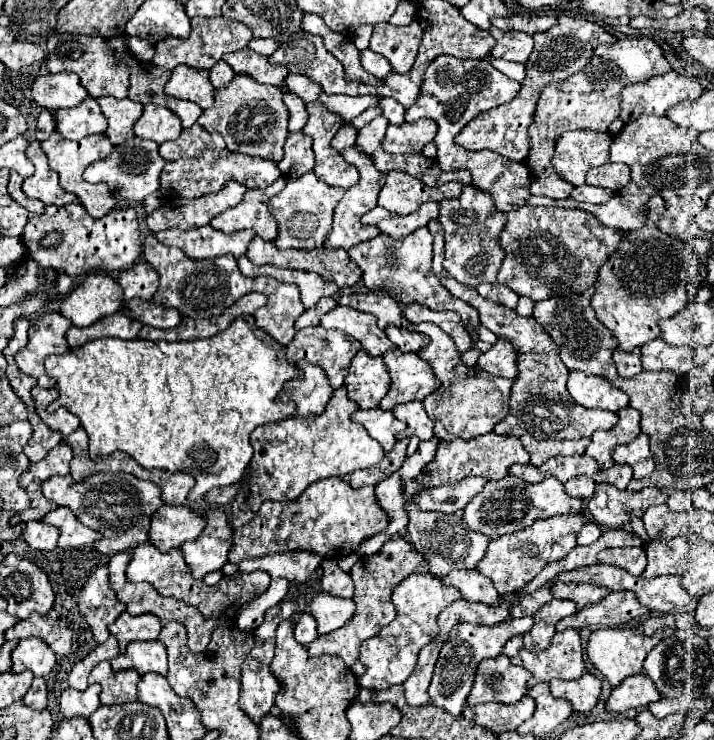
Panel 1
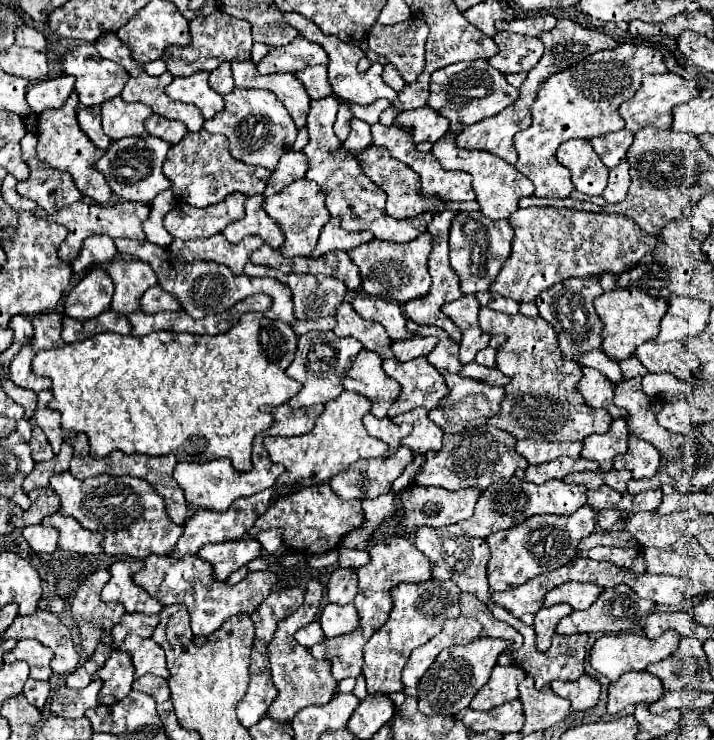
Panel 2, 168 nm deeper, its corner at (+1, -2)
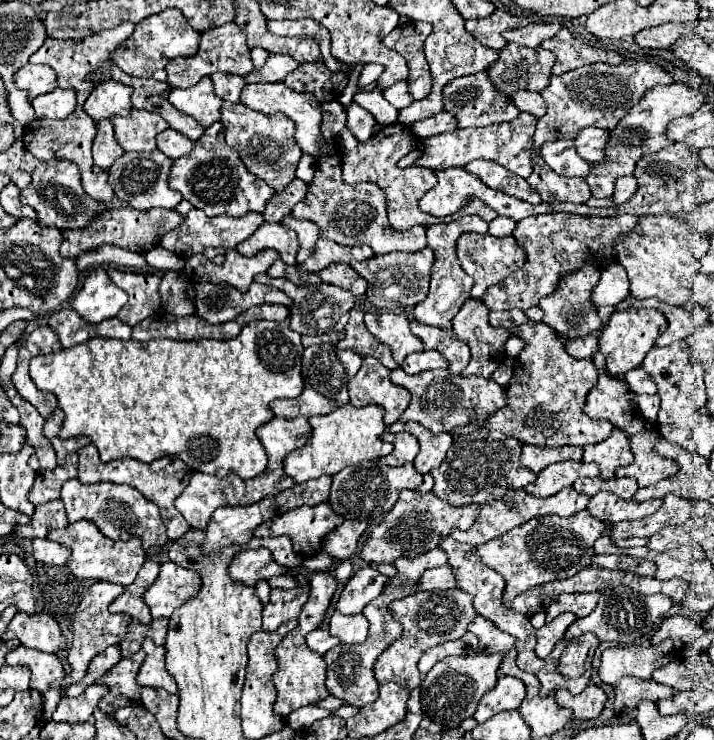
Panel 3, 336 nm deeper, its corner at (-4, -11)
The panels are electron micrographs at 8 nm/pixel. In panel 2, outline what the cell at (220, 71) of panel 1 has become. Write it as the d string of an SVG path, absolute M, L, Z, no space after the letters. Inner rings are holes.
M228 62L220 64L216 70L210 72L210 86L218 94L228 94L228 92L234 90L234 80L232 80L232 72L230 72L230 64Z

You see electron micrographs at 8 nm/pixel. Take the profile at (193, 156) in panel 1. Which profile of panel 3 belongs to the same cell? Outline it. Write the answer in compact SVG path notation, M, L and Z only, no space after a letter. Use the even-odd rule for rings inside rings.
M213 123L205 129L201 139L195 141L193 151L173 161L169 173L169 187L179 191L195 209L205 211L209 217L231 215L241 217L247 211L263 213L265 203L275 195L275 191L259 177L251 175L241 163L237 151L225 143L225 133L221 123Z

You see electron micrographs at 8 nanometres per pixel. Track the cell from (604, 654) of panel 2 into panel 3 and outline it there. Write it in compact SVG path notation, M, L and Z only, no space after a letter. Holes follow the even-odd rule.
M673 641L659 643L659 657L655 647L611 647L601 653L599 677L607 685L617 685L621 677L633 675L639 679L651 679L651 673L665 667L671 661Z

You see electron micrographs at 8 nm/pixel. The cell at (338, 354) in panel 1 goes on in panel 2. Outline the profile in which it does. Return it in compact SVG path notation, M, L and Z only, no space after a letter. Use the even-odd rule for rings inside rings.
M308 332L298 338L298 350L294 362L288 366L288 374L294 380L302 382L298 394L294 394L286 404L290 408L306 408L312 404L326 404L340 396L344 390L342 378L350 370L356 354L362 350L362 344L356 338L338 338L334 332Z

